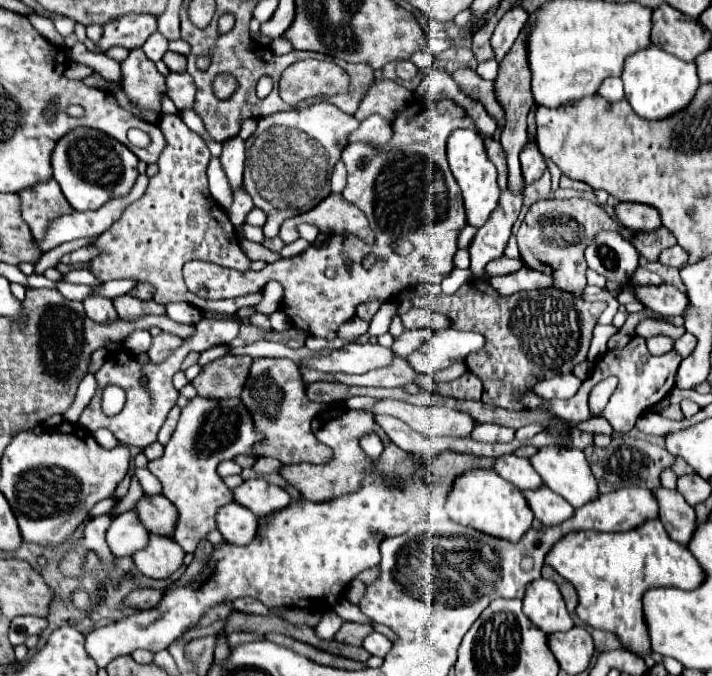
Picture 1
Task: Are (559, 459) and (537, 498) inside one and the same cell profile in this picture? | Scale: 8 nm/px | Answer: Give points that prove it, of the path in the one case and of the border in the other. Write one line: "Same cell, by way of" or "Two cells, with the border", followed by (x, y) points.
Two cells, with the border (543, 486), (549, 487), (560, 497), (564, 497), (575, 508)

